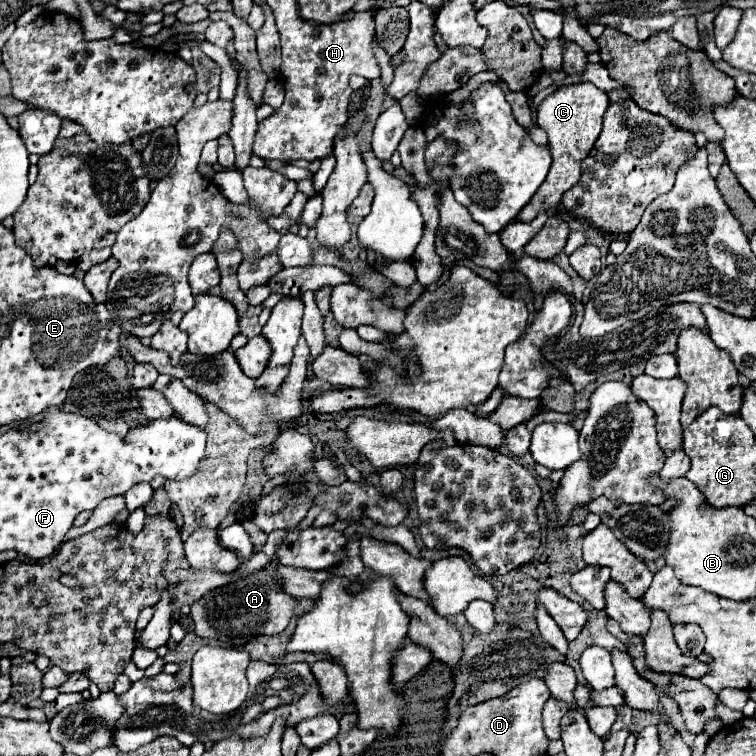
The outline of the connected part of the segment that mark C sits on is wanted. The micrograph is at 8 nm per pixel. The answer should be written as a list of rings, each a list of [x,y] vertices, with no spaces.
[[[590,82],[560,86],[556,92],[548,94],[536,112],[536,124],[546,130],[548,134],[548,148],[552,154],[552,166],[548,172],[548,180],[540,186],[540,192],[532,196],[532,200],[524,206],[518,220],[530,222],[540,210],[550,210],[560,204],[562,194],[570,190],[580,180],[580,160],[586,158],[590,148],[594,146],[600,130],[602,130],[602,116],[608,108],[610,100],[606,92],[596,88]]]

